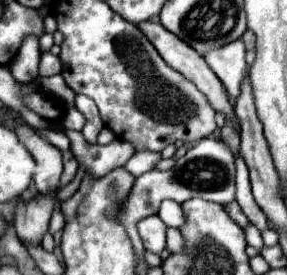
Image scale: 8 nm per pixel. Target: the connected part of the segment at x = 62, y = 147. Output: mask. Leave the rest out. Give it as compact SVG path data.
M41 129L41 131L37 131L45 141L49 141L51 145L55 145L59 151L67 151L69 149L69 139L67 139L67 135L63 133L63 131L53 131L53 129Z

